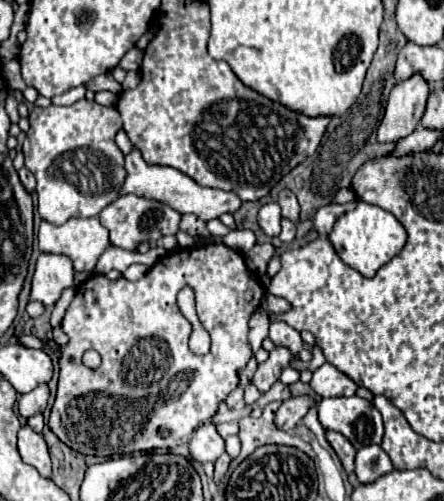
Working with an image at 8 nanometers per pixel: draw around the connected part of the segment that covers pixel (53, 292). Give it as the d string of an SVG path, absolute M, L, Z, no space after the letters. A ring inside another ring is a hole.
M41 254L35 264L29 300L53 306L65 288L73 288L75 272L71 260L61 254Z

